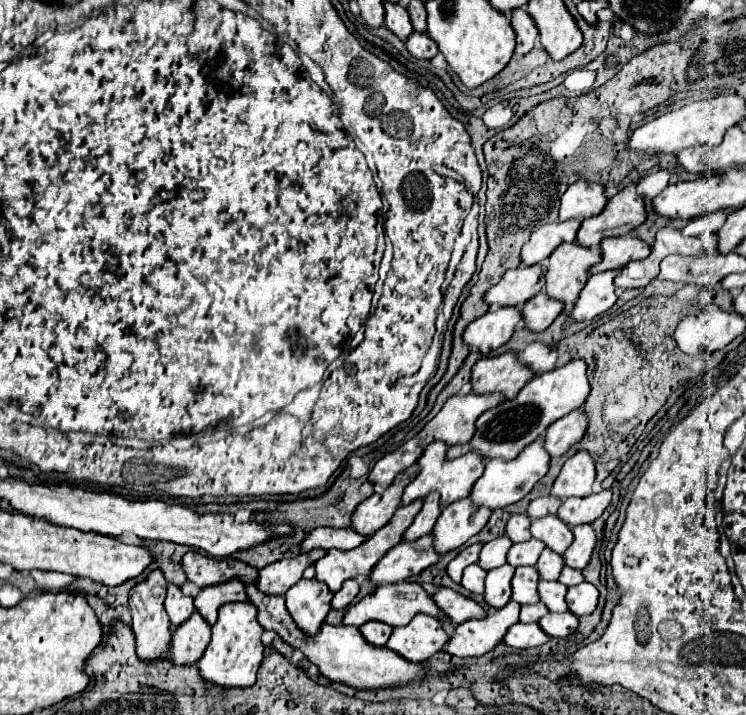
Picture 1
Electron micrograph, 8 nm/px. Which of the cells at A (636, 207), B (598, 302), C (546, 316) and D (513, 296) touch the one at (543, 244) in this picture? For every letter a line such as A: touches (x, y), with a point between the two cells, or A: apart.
A: touches (577, 230)
B: apart
C: apart
D: touches (532, 265)

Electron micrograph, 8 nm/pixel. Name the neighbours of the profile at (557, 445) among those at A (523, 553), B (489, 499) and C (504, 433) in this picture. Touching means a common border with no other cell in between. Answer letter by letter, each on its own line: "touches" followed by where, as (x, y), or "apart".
A: apart
B: touches (546, 449)
C: touches (561, 417)

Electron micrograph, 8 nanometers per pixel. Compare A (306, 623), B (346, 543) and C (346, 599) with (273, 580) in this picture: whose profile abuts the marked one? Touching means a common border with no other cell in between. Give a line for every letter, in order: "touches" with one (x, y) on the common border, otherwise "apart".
A: touches (293, 585)
B: touches (314, 549)
C: apart

